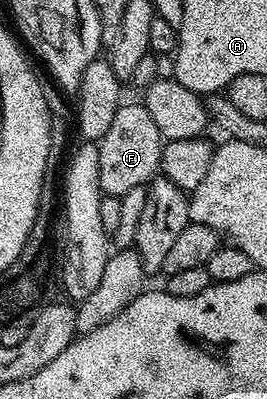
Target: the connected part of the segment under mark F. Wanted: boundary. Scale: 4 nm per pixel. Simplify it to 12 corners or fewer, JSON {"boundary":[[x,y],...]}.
{"boundary":[[121,103],[98,141],[105,196],[145,187],[166,141],[143,103]]}

